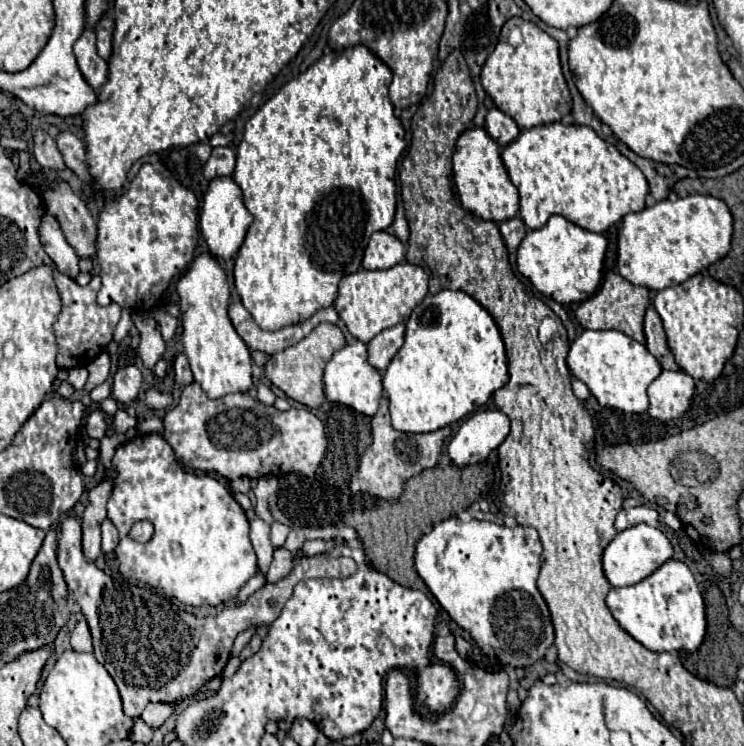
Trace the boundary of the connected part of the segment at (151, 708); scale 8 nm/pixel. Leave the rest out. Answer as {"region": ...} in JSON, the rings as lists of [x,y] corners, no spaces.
{"region":[[[149,702],[149,706],[143,710],[141,718],[151,728],[159,728],[175,710],[177,710],[177,704],[171,704],[171,702]]]}

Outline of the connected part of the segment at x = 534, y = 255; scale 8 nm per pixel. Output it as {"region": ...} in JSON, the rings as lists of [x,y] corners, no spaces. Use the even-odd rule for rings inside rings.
{"region":[[[551,216],[543,228],[533,230],[523,238],[517,254],[517,268],[541,294],[553,298],[555,302],[583,302],[593,296],[601,284],[605,250],[607,238],[603,234],[589,232],[563,216]]]}

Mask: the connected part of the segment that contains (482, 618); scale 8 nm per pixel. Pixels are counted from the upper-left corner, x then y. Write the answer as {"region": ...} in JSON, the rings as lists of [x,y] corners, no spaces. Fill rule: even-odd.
{"region":[[[457,516],[439,522],[417,544],[415,568],[437,602],[449,612],[449,616],[467,630],[475,644],[487,654],[497,658],[503,666],[525,668],[545,658],[547,648],[553,646],[555,628],[549,608],[537,588],[537,574],[541,566],[541,540],[537,530],[527,526],[499,526],[493,522],[469,520],[463,522]]]}

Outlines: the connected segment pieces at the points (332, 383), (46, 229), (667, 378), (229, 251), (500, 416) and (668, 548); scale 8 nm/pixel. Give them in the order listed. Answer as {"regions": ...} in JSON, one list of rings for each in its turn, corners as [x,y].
{"regions":[[[[363,342],[347,344],[339,352],[335,352],[333,358],[325,366],[325,376],[323,376],[325,396],[331,402],[345,404],[345,406],[349,406],[349,408],[353,408],[365,416],[373,416],[379,408],[379,400],[383,394],[383,382],[381,380],[383,380],[381,372],[369,364],[367,346]]],[[[45,214],[41,220],[41,228],[39,228],[39,238],[43,242],[45,252],[51,256],[51,260],[57,264],[59,272],[63,272],[69,278],[75,278],[79,274],[79,256],[77,252],[69,246],[69,242],[65,240],[65,234],[59,226],[59,222],[51,216]]],[[[663,370],[647,388],[649,414],[655,420],[671,420],[685,414],[693,400],[695,380],[683,370]]],[[[233,176],[213,178],[209,182],[209,190],[205,194],[201,216],[199,216],[199,226],[201,226],[203,238],[205,238],[211,254],[217,258],[223,258],[223,260],[233,258],[237,254],[239,246],[243,244],[243,238],[245,238],[251,222],[253,222],[253,216],[247,212],[243,198],[241,198],[241,188],[233,180]]],[[[499,410],[471,414],[449,444],[449,456],[457,466],[483,462],[509,434],[509,418]]],[[[637,524],[623,532],[619,532],[611,544],[605,548],[603,554],[603,570],[611,586],[633,586],[653,574],[659,566],[663,566],[673,556],[673,546],[667,540],[667,536],[653,526]]]]}

